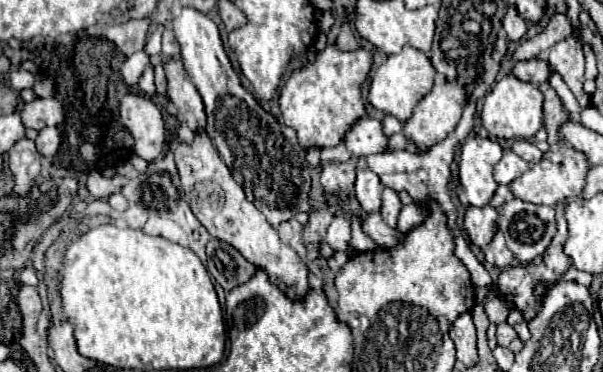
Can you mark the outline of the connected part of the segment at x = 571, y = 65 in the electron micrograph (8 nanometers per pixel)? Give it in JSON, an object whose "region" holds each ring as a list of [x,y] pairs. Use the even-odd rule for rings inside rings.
{"region":[[[567,37],[565,41],[557,43],[549,51],[549,63],[553,69],[563,77],[567,87],[577,97],[579,105],[587,105],[587,95],[583,91],[583,47],[575,37]]]}

